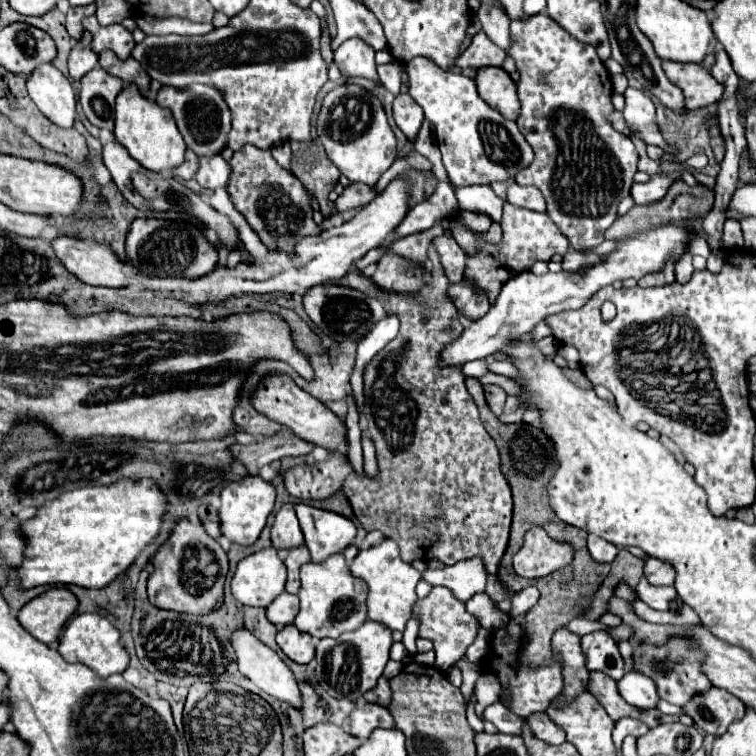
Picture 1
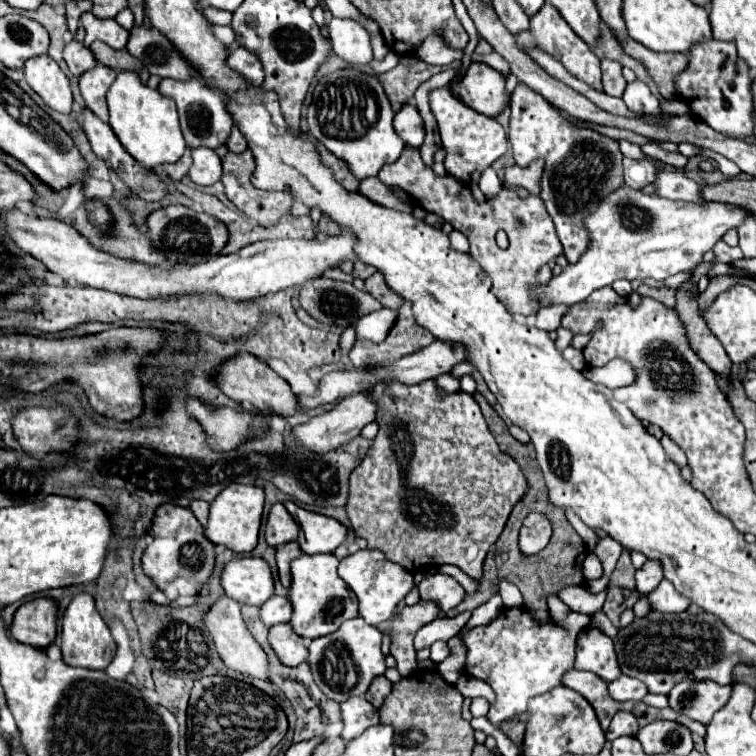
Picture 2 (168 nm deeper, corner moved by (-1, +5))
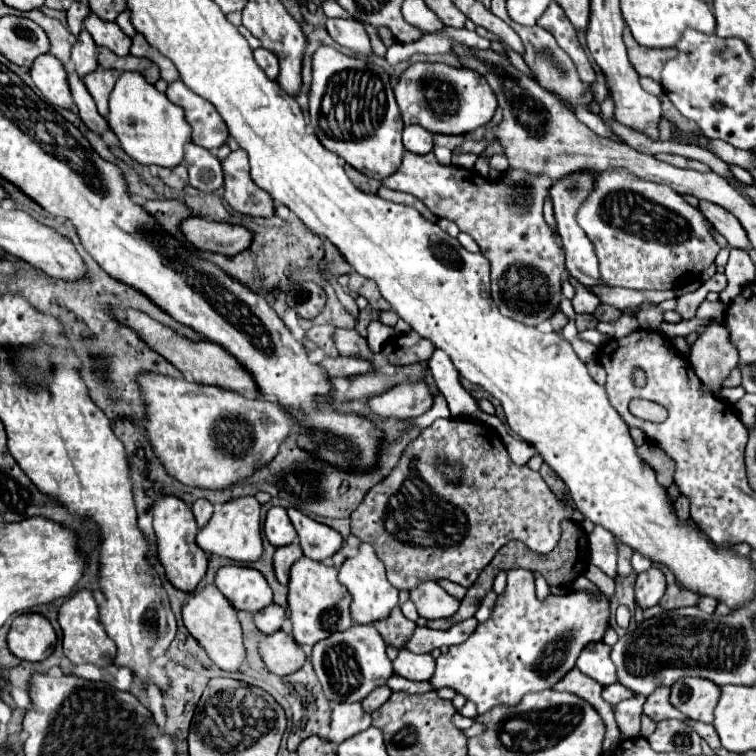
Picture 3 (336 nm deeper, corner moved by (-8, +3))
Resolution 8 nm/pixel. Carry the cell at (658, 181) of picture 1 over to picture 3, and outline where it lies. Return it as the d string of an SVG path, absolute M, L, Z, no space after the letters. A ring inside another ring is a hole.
M700 200L698 206L700 206L702 214L716 226L716 230L728 240L730 246L746 248L746 250L750 248L744 228L740 226L740 222L730 212L726 212L724 208L718 208L716 204L710 204L708 200Z

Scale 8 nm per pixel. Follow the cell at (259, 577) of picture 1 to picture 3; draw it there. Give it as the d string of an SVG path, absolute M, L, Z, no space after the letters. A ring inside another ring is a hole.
M224 566L216 572L216 586L238 610L258 612L272 602L272 588L256 568Z

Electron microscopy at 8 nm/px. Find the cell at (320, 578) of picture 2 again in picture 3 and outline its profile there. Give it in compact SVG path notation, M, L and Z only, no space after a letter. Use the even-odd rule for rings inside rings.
M300 558L292 564L290 572L290 592L288 592L288 608L290 608L290 622L292 622L292 636L300 646L316 644L318 640L342 632L352 626L350 616L350 592L344 584L336 578L336 568L324 562L314 562L310 558Z

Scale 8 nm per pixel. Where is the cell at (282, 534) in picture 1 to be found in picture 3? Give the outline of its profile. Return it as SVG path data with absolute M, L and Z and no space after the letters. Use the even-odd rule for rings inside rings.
M282 506L268 510L266 522L264 522L264 534L266 534L268 542L276 548L292 544L298 540L298 534L294 532L294 526L290 524L286 508L282 508Z

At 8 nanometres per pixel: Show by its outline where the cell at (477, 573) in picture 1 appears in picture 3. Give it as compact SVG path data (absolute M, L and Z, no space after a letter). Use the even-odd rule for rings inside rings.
M422 582L418 588L410 590L410 600L416 604L418 614L426 620L448 618L460 608L460 600L450 596L436 582Z

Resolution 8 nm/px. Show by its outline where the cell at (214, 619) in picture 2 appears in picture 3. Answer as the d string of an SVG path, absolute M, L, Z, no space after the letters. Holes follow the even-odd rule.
M206 586L202 592L194 592L182 606L182 618L190 634L202 644L208 652L210 660L228 672L238 672L238 668L246 662L242 626L238 624L238 610L222 596L216 586Z

